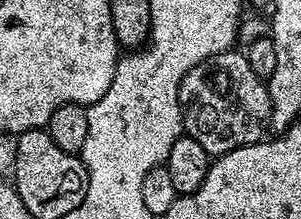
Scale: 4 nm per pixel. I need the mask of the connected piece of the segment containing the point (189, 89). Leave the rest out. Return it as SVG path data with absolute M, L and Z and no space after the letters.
M231 50L221 52L188 70L180 86L182 103L182 126L185 135L196 138L200 146L211 156L217 158L226 152L257 144L267 135L270 124L270 90L267 81L260 79L252 70L249 55L245 51Z

